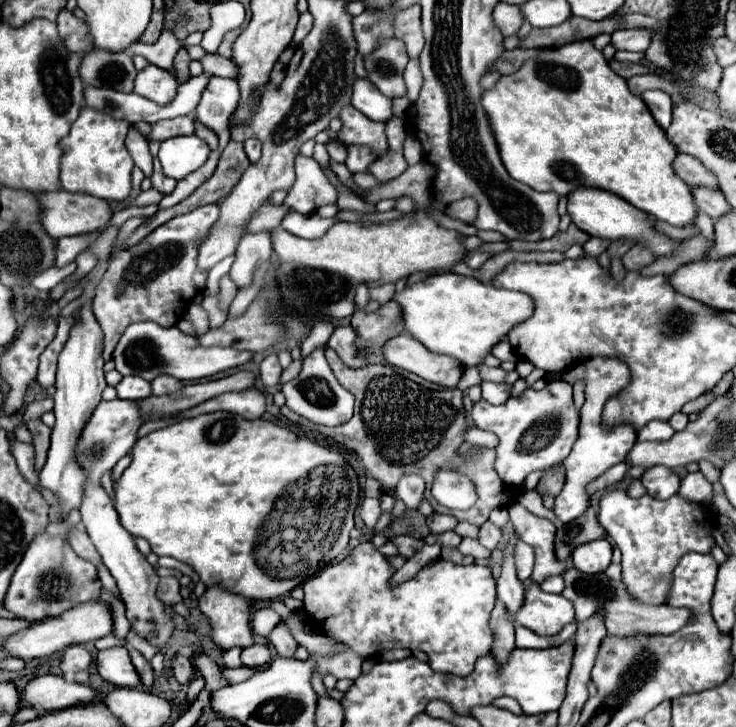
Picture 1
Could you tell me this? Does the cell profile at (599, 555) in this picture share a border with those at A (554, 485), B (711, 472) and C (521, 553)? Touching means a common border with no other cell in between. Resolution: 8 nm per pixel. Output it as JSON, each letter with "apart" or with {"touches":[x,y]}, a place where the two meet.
{"A":"apart","B":"apart","C":"apart"}

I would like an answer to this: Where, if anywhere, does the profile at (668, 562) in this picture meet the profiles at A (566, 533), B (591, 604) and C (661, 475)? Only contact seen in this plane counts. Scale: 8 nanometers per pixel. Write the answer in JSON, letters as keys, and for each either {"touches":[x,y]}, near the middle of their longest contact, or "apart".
{"A":{"touches":[598,520]},"B":{"touches":[637,598]},"C":{"touches":[659,498]}}

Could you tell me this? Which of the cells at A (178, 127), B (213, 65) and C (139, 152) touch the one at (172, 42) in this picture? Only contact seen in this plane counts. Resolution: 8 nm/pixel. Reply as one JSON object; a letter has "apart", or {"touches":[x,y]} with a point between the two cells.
{"A":"apart","B":"apart","C":"apart"}

